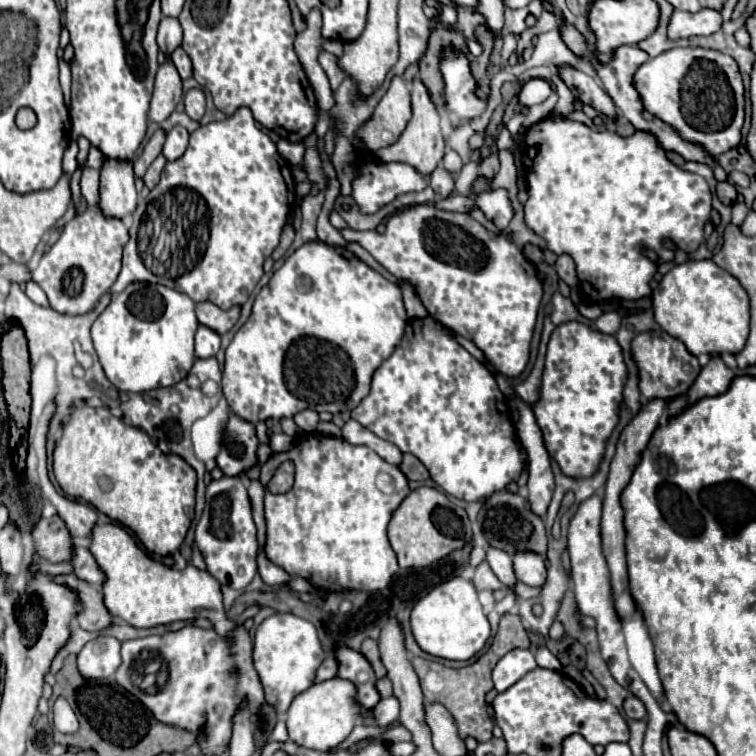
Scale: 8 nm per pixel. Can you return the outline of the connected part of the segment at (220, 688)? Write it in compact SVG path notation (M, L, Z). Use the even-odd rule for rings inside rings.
M184 626L178 632L168 632L162 636L126 640L122 642L122 666L116 670L116 682L130 694L138 696L138 700L142 700L142 704L146 704L146 708L150 708L164 724L198 732L198 724L202 724L202 712L206 712L206 728L210 728L206 754L220 754L230 742L230 716L234 714L234 708L240 704L240 700L246 698L254 710L264 702L264 686L252 664L250 636L242 626L236 630L238 638L234 638L232 644L222 640L212 628L204 630L194 626ZM142 650L156 650L162 654L162 658L166 658L168 680L156 694L142 692L130 680L130 666ZM232 668L238 668L236 676L232 674Z

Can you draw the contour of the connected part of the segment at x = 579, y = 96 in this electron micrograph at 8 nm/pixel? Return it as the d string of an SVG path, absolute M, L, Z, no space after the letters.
M562 66L560 76L566 82L566 86L572 90L576 100L580 100L582 104L590 104L594 110L598 110L600 114L604 114L612 120L618 120L618 112L616 112L612 98L608 96L608 92L600 86L600 82L592 74Z

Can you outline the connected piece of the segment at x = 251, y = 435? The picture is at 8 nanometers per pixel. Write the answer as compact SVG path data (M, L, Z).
M230 414L226 424L224 446L216 458L218 468L226 476L240 476L242 472L252 470L258 462L258 446L260 442L254 424L242 420L236 414Z

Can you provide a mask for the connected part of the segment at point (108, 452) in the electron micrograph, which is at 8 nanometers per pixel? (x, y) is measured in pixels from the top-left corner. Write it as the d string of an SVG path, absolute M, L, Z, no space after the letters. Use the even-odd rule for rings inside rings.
M82 406L82 408L74 408L68 422L64 424L64 430L62 430L62 438L58 440L56 448L54 448L54 476L60 484L60 488L64 490L64 494L72 496L72 498L82 498L86 500L88 504L92 504L94 508L98 508L102 514L106 514L108 518L112 520L118 520L120 524L128 526L130 530L136 532L136 536L142 540L142 544L150 550L150 552L156 552L160 556L166 556L166 554L172 554L180 548L184 536L186 536L186 530L194 518L194 494L196 494L196 472L194 468L190 468L180 456L174 456L174 462L170 458L170 454L164 454L156 444L150 442L150 438L146 436L146 432L142 432L140 428L136 426L130 426L130 424L124 424L120 418L112 416L110 410L106 406L100 406L100 408L92 408L92 406Z

